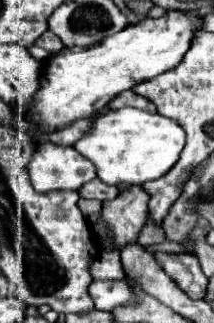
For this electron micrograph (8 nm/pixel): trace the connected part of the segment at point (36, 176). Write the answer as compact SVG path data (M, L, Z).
M44 141L32 155L28 175L32 187L40 193L64 189L78 191L84 183L96 179L96 167L86 161L74 147L62 147Z

